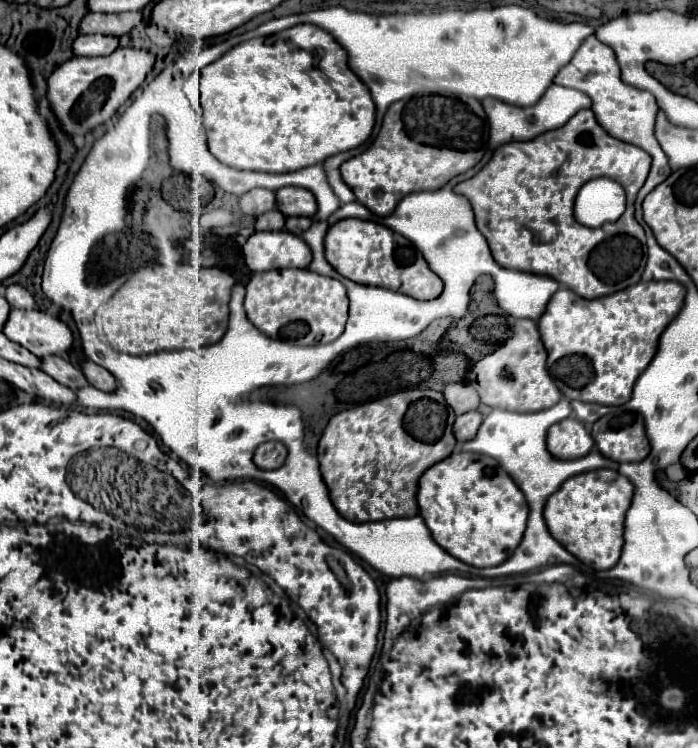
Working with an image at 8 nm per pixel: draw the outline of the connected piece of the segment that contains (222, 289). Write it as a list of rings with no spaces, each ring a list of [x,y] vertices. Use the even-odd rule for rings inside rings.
[[[190,263],[168,267],[152,265],[138,269],[106,303],[102,315],[102,329],[106,341],[120,353],[126,355],[152,355],[158,351],[174,349],[196,349],[218,343],[228,327],[228,301],[234,279],[230,273],[218,267],[192,267]]]

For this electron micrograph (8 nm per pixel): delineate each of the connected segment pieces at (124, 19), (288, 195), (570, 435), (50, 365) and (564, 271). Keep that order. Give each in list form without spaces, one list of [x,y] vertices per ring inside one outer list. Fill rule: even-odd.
[[[86,13],[78,25],[82,35],[114,35],[122,37],[142,21],[140,13]]]
[[[282,187],[276,191],[276,207],[282,215],[306,215],[316,213],[316,199],[308,189],[302,187]]]
[[[568,417],[548,429],[546,445],[556,459],[578,459],[592,451],[594,439],[580,421]]]
[[[48,355],[44,359],[40,359],[40,369],[44,373],[48,373],[52,379],[56,379],[58,383],[70,387],[72,391],[88,385],[84,375],[80,373],[80,369],[76,369],[72,363],[56,357],[56,355]]]
[[[584,109],[566,125],[532,141],[498,147],[490,163],[472,179],[458,183],[454,191],[472,203],[476,227],[486,237],[500,267],[548,275],[558,281],[558,291],[570,289],[584,299],[596,299],[636,285],[642,277],[646,237],[634,219],[634,199],[648,177],[650,161],[652,157],[640,147],[610,137],[598,125],[594,113]],[[602,175],[616,179],[626,189],[626,199],[632,205],[616,223],[606,223],[600,229],[578,225],[572,215],[574,197],[586,181]],[[598,277],[606,283],[598,283]]]

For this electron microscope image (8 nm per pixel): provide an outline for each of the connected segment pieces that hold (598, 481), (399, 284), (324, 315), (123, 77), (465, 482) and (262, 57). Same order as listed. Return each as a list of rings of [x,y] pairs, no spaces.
[[[596,469],[574,475],[562,483],[562,487],[548,497],[544,507],[544,519],[556,541],[560,541],[576,559],[592,569],[612,569],[622,551],[624,515],[630,507],[634,485],[612,469]]]
[[[362,219],[338,221],[326,233],[324,251],[326,251],[326,261],[342,277],[354,283],[400,291],[414,299],[436,299],[444,287],[442,279],[430,271],[426,259],[406,237],[374,221],[362,221]]]
[[[276,269],[254,273],[246,285],[244,307],[248,319],[268,337],[296,345],[330,343],[344,331],[348,319],[346,287],[332,277],[308,269]]]
[[[116,49],[106,57],[72,57],[56,67],[48,77],[46,101],[58,119],[58,125],[70,137],[90,133],[100,123],[108,121],[118,107],[136,91],[154,65],[154,55],[140,49]]]
[[[454,451],[420,477],[416,499],[434,541],[472,567],[496,567],[504,563],[522,541],[528,519],[526,499],[492,457]]]
[[[296,25],[296,27],[284,29],[284,31],[276,33],[272,45],[266,45],[264,39],[244,41],[244,43],[232,47],[218,61],[206,65],[200,71],[200,105],[204,109],[204,127],[206,127],[206,133],[208,133],[208,149],[212,151],[212,155],[218,161],[222,161],[224,165],[230,165],[234,169],[262,171],[262,173],[290,173],[290,171],[298,171],[302,167],[310,167],[310,165],[322,163],[330,155],[336,155],[336,153],[360,147],[372,133],[374,113],[376,113],[376,107],[372,103],[368,87],[350,71],[350,67],[346,63],[346,51],[334,41],[334,37],[330,33],[326,33],[326,31],[322,31],[320,27],[314,27],[314,25]]]

